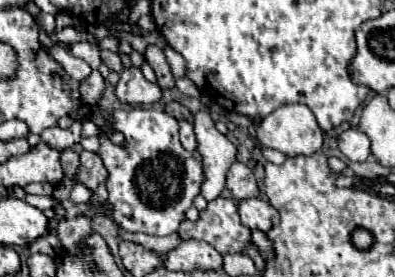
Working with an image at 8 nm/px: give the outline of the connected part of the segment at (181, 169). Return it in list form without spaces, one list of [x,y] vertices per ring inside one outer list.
[[[133,107],[133,109],[119,109],[113,113],[113,129],[121,131],[127,139],[127,147],[111,143],[109,135],[103,131],[99,157],[103,159],[109,179],[107,179],[107,191],[109,191],[109,203],[113,205],[113,213],[107,213],[119,227],[127,231],[141,231],[147,235],[171,235],[179,229],[179,223],[185,219],[185,211],[193,205],[193,199],[201,191],[203,183],[203,165],[201,161],[193,159],[189,151],[181,147],[179,141],[179,123],[175,117],[167,115],[163,109],[157,107]]]

